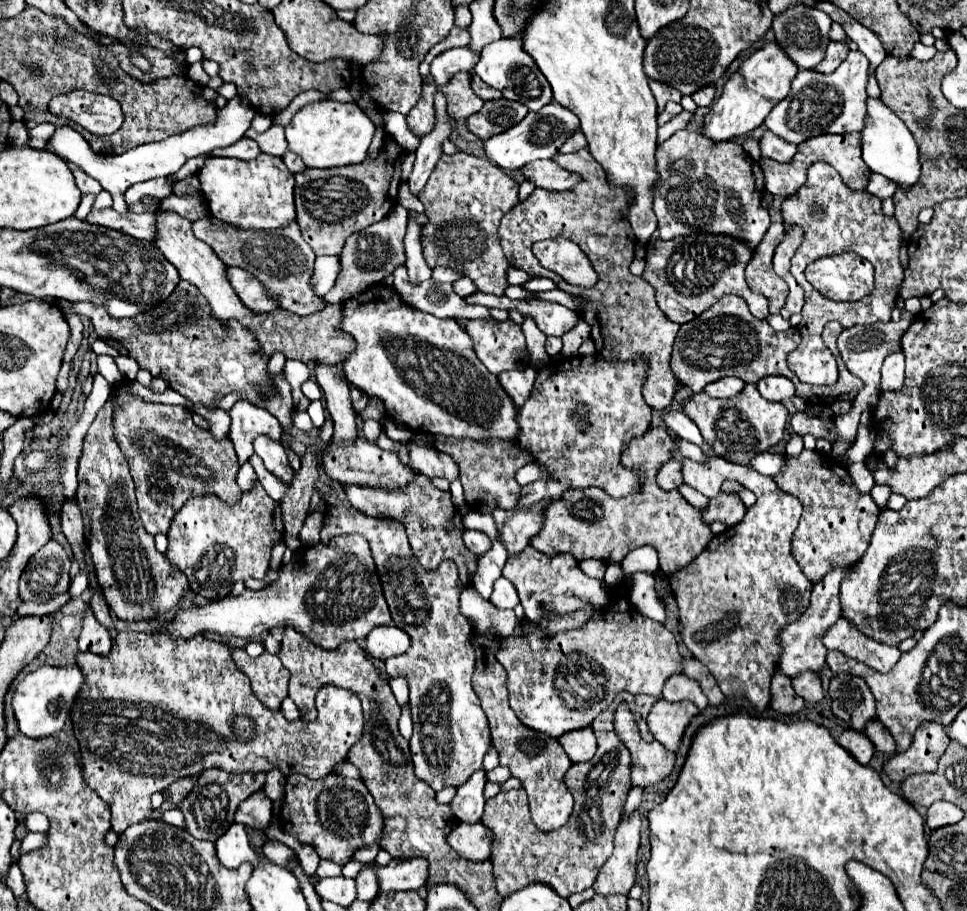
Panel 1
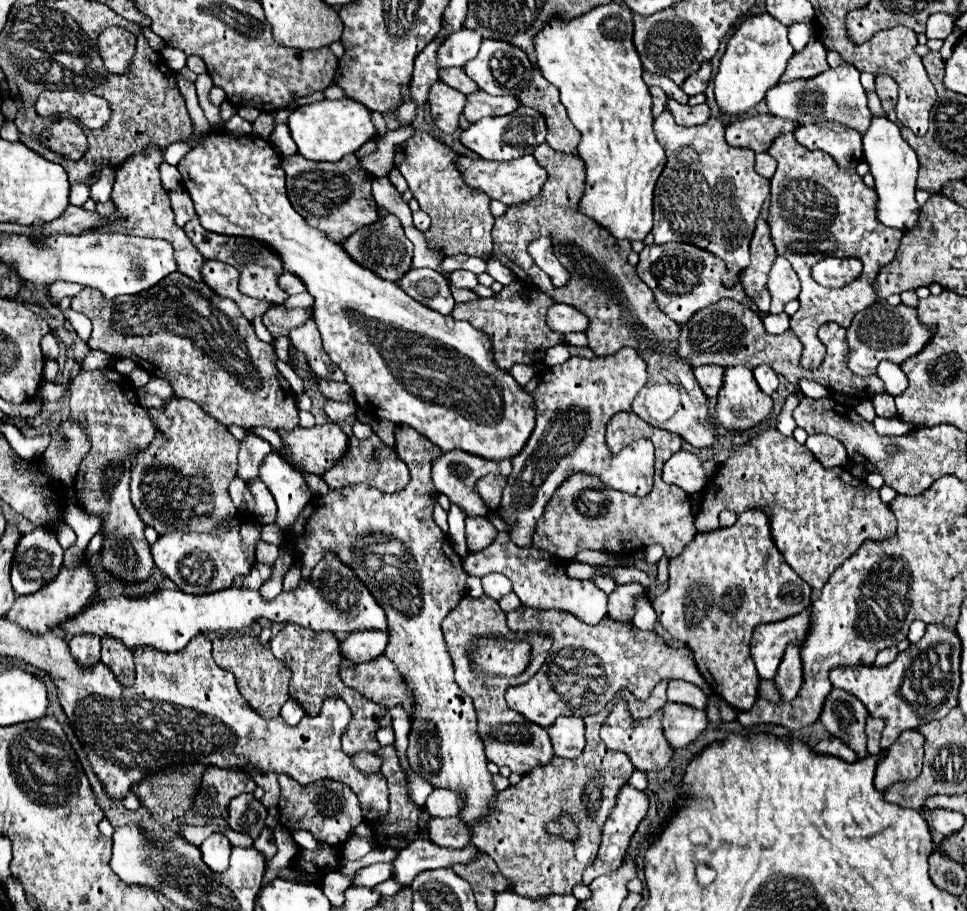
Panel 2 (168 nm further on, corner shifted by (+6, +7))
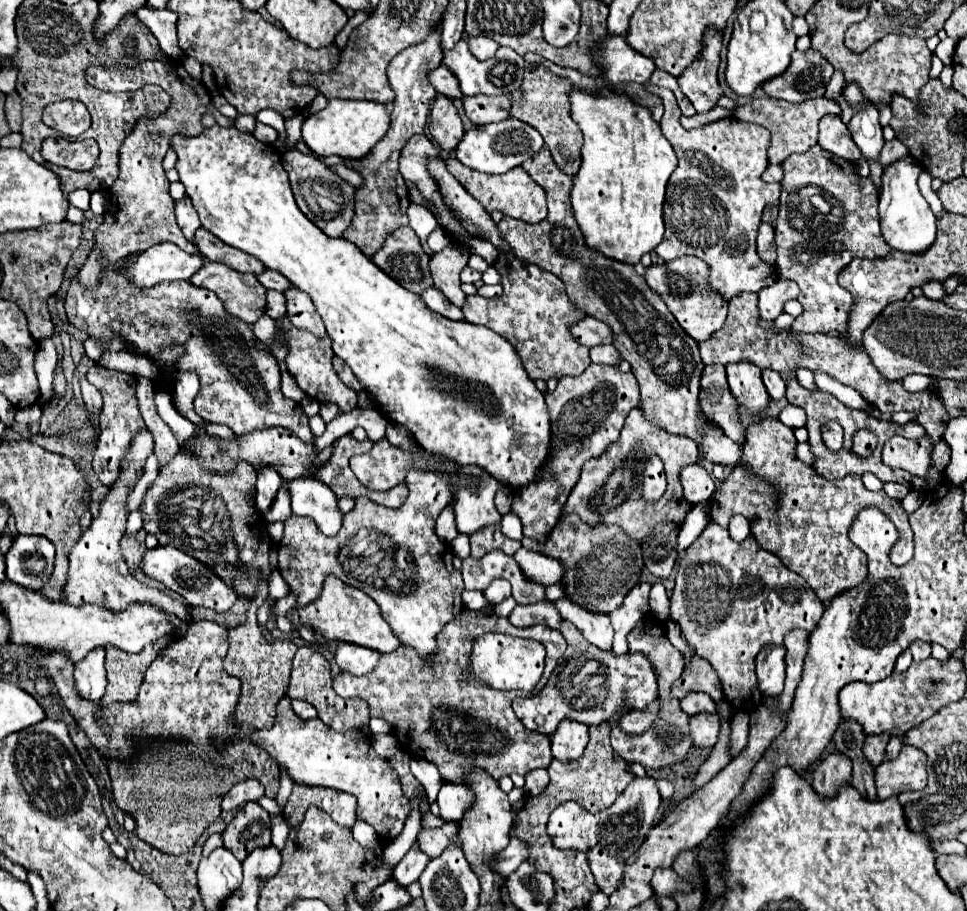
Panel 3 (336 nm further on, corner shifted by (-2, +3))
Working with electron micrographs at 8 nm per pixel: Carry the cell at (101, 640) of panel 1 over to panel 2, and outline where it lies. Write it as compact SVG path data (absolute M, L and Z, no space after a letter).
M92 634L72 636L68 646L70 646L72 656L82 666L90 666L90 664L96 664L100 660L100 636L92 636Z

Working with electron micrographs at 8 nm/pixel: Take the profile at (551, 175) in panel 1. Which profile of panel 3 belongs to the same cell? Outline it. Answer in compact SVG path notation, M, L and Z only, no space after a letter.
M448 158L446 160L446 166L450 170L450 174L466 188L468 194L472 194L484 208L486 212L502 212L506 216L512 216L512 218L518 218L518 220L524 220L528 224L536 224L540 222L544 216L546 216L546 194L542 192L542 188L538 188L538 184L534 184L534 180L530 180L526 176L526 170L524 168L514 168L506 174L500 174L500 176L494 176L494 174L480 174L480 172L474 172L470 168L466 168L464 164L458 164L456 158Z

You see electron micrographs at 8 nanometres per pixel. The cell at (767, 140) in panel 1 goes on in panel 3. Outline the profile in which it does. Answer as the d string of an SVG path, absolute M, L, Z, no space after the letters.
M812 146L804 154L792 154L782 162L784 180L782 180L782 196L780 196L780 212L776 218L776 268L782 278L794 280L800 286L800 304L804 306L802 314L794 320L796 332L806 334L828 334L838 332L844 334L848 328L848 314L854 304L850 292L846 292L838 284L838 272L850 264L854 258L882 258L892 248L886 248L880 234L880 220L878 220L878 196L874 196L874 184L868 178L854 176L854 168L850 162L842 160L840 156L830 158L830 152Z

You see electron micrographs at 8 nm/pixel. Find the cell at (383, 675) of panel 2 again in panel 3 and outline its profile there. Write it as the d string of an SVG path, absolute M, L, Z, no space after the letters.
M490 608L484 610L462 610L454 620L450 620L440 632L438 632L438 646L434 652L434 660L420 660L414 648L410 646L400 646L398 650L380 656L378 666L364 674L364 676L350 676L346 672L340 672L334 676L334 690L342 698L362 698L368 702L370 716L372 718L382 718L386 720L392 730L396 740L400 742L400 748L406 750L412 756L422 756L424 760L432 762L442 780L450 784L464 784L466 782L466 772L472 768L480 768L488 772L494 780L500 780L502 776L510 774L528 774L530 770L536 768L548 768L552 762L550 754L550 738L542 736L538 732L530 732L524 728L524 724L516 718L512 710L512 700L518 696L514 690L494 690L486 686L482 680L476 676L470 676L470 655L472 652L472 642L478 636L486 632L502 632L510 636L522 636L522 638L540 638L542 644L548 644L548 668L546 676L552 674L556 668L558 658L566 652L566 640L560 636L558 630L546 628L546 626L530 626L530 628L514 628L508 624L508 618L496 616Z

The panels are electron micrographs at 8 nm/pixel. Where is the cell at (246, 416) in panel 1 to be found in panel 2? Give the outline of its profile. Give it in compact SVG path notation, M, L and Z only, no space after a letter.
M248 430L244 440L240 440L238 476L244 480L258 478L258 464L260 464L262 456L266 456L266 452L270 452L270 450L272 450L272 446L264 438L260 438L252 430Z

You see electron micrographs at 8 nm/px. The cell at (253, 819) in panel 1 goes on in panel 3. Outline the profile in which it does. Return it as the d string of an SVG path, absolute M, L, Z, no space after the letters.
M258 802L246 804L226 826L222 840L224 848L242 862L254 848L270 844L270 814Z

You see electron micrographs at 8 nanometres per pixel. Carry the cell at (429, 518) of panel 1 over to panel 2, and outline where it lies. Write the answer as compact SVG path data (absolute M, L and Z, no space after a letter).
M372 434L368 440L358 440L352 436L350 452L346 452L346 456L334 468L330 468L330 472L326 472L322 478L326 480L330 490L336 490L348 484L366 482L382 492L400 492L410 482L410 472L408 472L408 466L398 458L394 448L386 446L376 434Z

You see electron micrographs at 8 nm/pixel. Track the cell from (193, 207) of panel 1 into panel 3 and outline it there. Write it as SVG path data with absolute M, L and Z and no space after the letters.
M182 198L176 202L176 220L186 240L194 240L194 232L200 228L200 218L188 198Z

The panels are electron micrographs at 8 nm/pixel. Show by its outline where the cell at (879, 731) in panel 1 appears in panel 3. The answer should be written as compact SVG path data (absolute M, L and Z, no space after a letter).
M878 734L878 736L868 736L864 742L864 756L872 766L878 766L884 760L886 744L888 744L888 734Z

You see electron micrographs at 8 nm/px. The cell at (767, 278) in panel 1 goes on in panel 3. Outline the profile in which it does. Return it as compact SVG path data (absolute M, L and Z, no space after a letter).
M760 224L758 228L758 256L766 262L766 264L774 264L774 228L770 224Z

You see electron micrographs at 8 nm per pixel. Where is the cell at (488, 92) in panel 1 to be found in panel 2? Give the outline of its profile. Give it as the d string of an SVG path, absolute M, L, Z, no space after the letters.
M444 68L444 70L440 70L440 80L446 80L446 84L458 88L464 94L480 90L478 84L474 84L474 80L470 80L462 68Z

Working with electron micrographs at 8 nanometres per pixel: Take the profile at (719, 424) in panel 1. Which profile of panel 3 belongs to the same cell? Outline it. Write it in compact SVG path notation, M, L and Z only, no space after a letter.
M736 362L726 366L726 378L730 390L738 404L746 406L750 412L758 414L762 408L768 406L770 398L766 396L766 388L762 384L760 370L750 362Z

